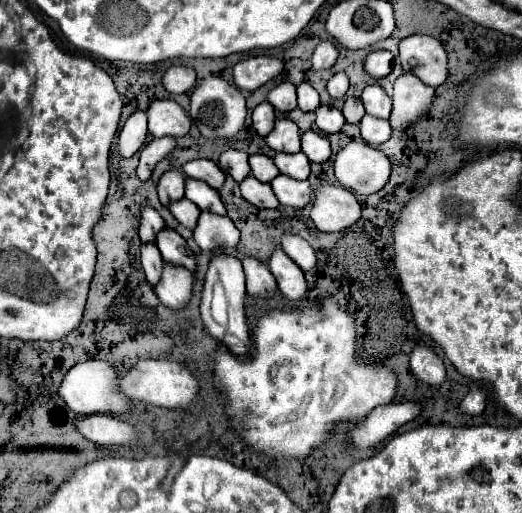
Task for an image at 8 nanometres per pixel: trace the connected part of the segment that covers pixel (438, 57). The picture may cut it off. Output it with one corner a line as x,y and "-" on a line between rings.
409,35
399,43
401,65
405,73
417,75
423,83
437,87
447,77
447,53
443,45
429,35

